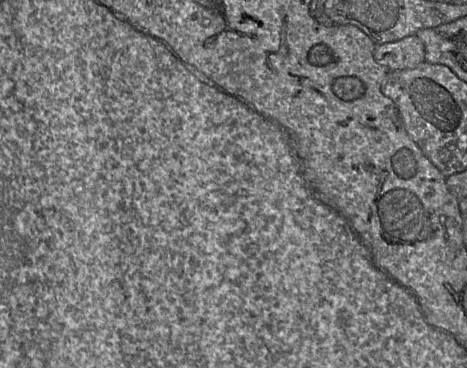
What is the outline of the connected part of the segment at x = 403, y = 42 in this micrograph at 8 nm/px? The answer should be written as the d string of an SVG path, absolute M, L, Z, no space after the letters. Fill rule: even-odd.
M418 35L376 45L375 60L390 71L413 69L425 62L425 45Z

